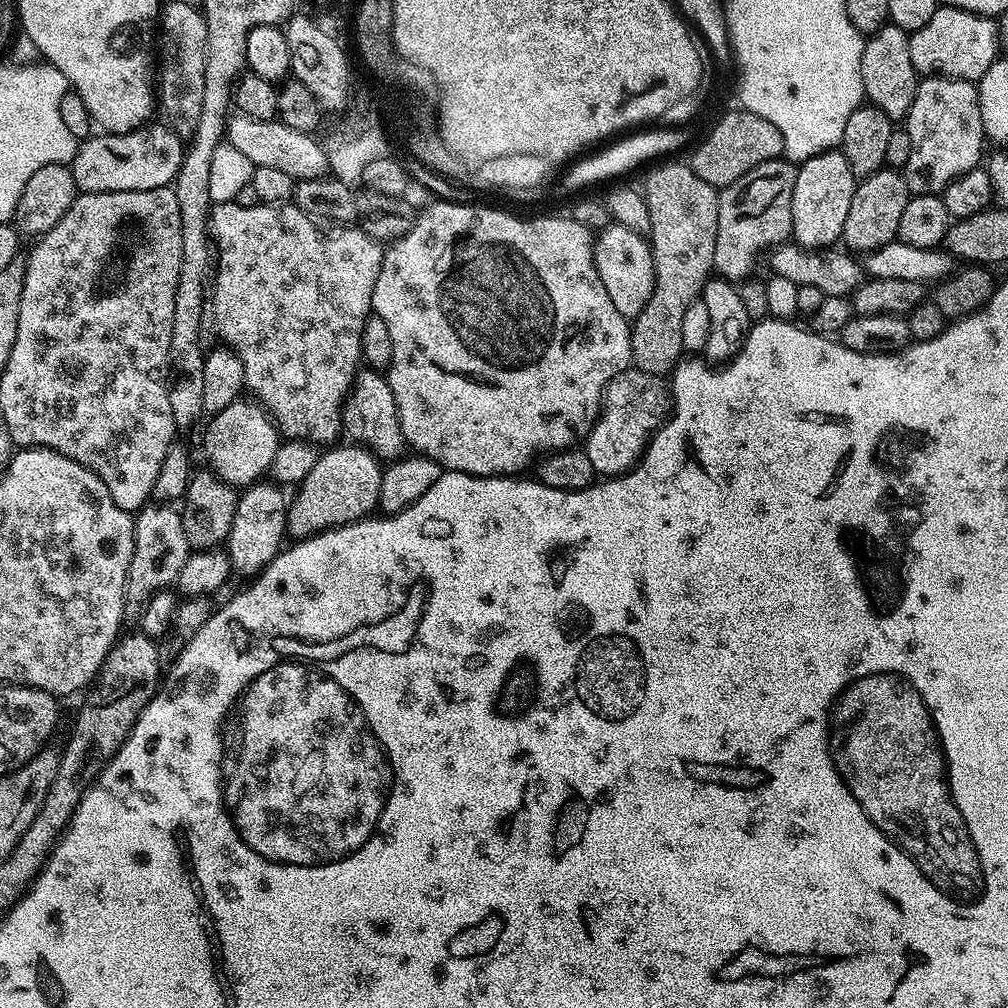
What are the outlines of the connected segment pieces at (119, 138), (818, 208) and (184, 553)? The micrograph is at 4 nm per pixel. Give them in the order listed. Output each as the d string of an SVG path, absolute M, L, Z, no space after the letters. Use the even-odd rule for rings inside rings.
M152 122L130 132L89 136L77 147L70 167L81 193L154 190L169 187L175 181L185 151L182 140L171 129Z
M843 151L823 152L803 161L797 167L794 182L791 239L804 250L831 249L843 237L850 198L854 198L857 183Z
M149 502L135 513L134 519L134 558L130 558L130 570L124 587L124 611L129 617L136 618L152 596L175 585L178 570L182 570L190 549L186 542L186 530L182 530L182 518L175 507L162 502Z

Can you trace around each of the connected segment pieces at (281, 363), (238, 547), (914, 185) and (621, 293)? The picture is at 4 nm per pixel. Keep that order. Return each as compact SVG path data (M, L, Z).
M292 202L278 204L258 203L254 206L238 206L236 203L213 204L210 217L210 235L218 249L218 263L214 291L210 296L210 316L216 319L216 332L240 360L244 371L245 389L254 397L255 403L271 417L281 437L289 441L303 441L311 446L332 446L341 439L344 427L344 404L356 383L357 373L362 368L364 350L364 327L369 316L373 315L372 295L378 282L380 267L384 261L385 249L381 241L370 238L358 226L344 226L337 236L323 232L321 225L306 215Z
M270 482L249 484L239 493L234 510L234 526L226 541L228 560L233 573L238 577L255 578L282 550L288 530L289 497L284 497L285 489Z
M932 76L917 83L914 102L906 117L906 130L910 134L910 158L903 166L902 175L909 193L917 196L935 196L943 193L950 181L974 170L984 152L986 137L980 113L980 89L973 81L955 80L949 76Z
M613 222L595 237L594 251L598 278L602 278L602 286L606 286L610 302L614 302L614 310L618 310L618 314L622 314L629 322L635 320L650 302L650 296L656 285L656 267L651 243L634 230Z

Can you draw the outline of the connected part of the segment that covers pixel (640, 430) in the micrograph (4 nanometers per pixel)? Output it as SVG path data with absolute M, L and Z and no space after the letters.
M635 366L629 367L627 372L619 372L608 383L600 418L586 441L586 451L590 462L594 462L594 470L604 478L631 472L648 446L650 433L669 412L670 396L661 377L646 374Z

